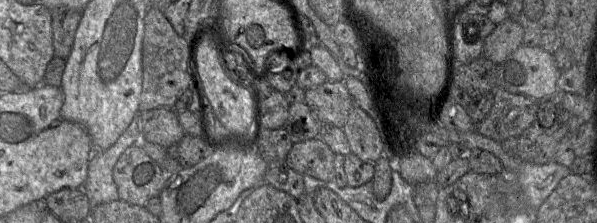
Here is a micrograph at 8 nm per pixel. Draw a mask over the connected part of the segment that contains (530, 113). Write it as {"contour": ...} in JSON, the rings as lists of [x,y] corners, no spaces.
{"contour":[[[498,87],[494,92],[490,93],[493,93],[493,106],[485,119],[475,123],[475,131],[499,143],[509,137],[519,137],[534,122],[537,112],[537,101],[525,95],[507,92]]]}

